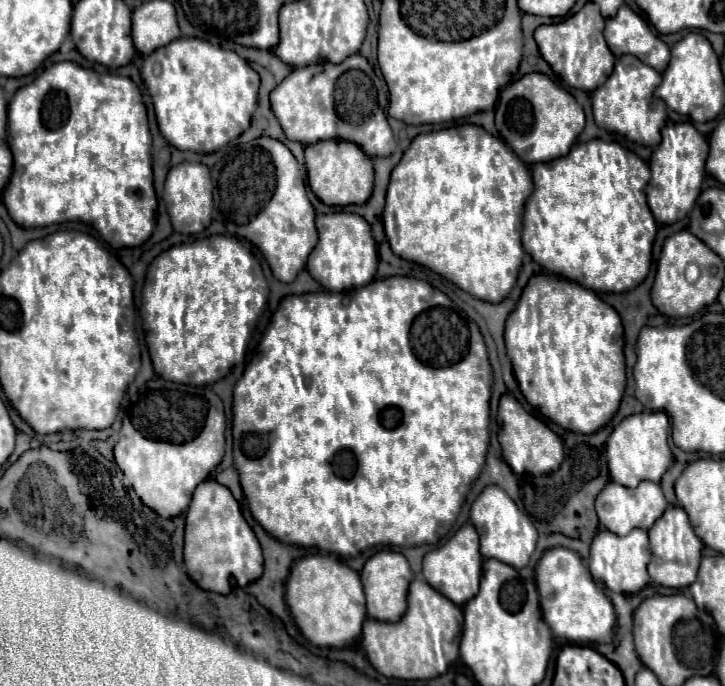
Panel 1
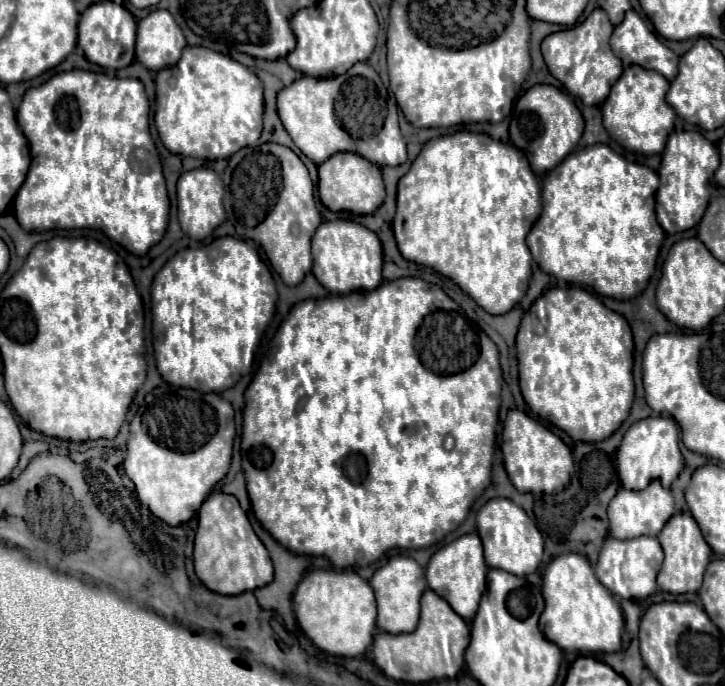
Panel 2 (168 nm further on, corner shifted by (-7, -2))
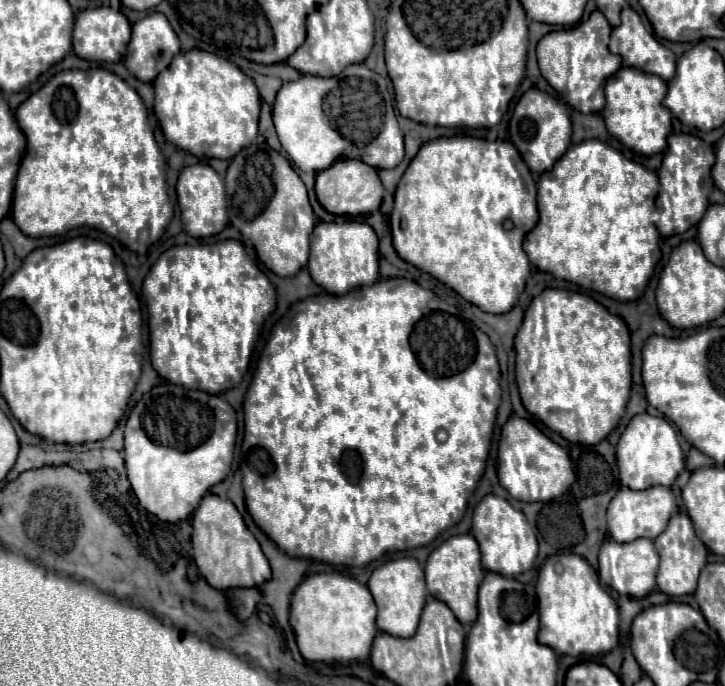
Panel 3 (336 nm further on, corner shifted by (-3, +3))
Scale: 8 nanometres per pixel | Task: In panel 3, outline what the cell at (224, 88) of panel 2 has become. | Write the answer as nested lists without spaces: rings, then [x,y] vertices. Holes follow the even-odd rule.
[[[190,49],[172,59],[172,65],[154,79],[154,113],[164,137],[196,157],[232,159],[258,135],[260,95],[254,81],[238,65],[220,55]]]

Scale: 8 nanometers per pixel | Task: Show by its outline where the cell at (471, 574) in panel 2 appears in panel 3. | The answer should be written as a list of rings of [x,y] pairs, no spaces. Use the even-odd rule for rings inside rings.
[[[456,535],[450,537],[444,545],[434,549],[426,561],[426,587],[432,597],[444,601],[460,623],[476,621],[476,593],[478,585],[484,577],[484,569],[480,565],[480,549],[472,535]]]

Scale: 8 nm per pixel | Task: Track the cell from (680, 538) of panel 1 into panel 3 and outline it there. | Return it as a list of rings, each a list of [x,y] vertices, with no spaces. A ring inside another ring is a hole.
[[[680,511],[676,515],[672,515],[668,527],[664,529],[664,533],[660,533],[660,537],[654,539],[654,545],[660,553],[660,565],[658,565],[658,589],[666,595],[686,595],[686,593],[694,593],[696,591],[696,581],[698,575],[702,571],[702,567],[706,565],[706,557],[708,557],[708,549],[706,545],[696,537],[694,527],[692,527],[692,519]]]

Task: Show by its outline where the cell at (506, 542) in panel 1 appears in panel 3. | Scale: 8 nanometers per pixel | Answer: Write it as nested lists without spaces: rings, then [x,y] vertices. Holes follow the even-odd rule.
[[[486,495],[474,509],[472,529],[470,533],[476,537],[482,551],[482,565],[486,571],[496,571],[506,577],[520,575],[532,569],[534,559],[538,555],[536,533],[526,521],[524,513],[514,509],[506,499],[498,495]]]

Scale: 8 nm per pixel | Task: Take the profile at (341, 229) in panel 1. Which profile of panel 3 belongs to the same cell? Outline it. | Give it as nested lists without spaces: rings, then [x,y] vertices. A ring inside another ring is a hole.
[[[358,221],[318,223],[312,233],[308,269],[314,283],[334,295],[344,295],[354,287],[372,285],[378,279],[378,237],[374,229]]]

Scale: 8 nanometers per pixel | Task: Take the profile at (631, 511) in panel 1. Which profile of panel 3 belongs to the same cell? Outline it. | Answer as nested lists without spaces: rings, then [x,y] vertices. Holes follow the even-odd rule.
[[[656,485],[652,489],[644,489],[644,491],[634,491],[628,487],[622,487],[616,497],[612,499],[612,505],[608,505],[608,531],[610,537],[618,543],[628,543],[634,541],[638,537],[646,537],[646,539],[656,539],[668,525],[668,519],[672,517],[676,509],[674,503],[674,495],[668,487]]]

